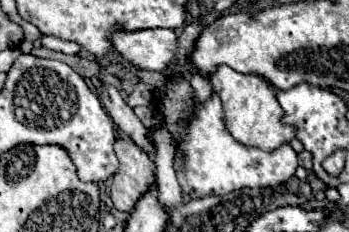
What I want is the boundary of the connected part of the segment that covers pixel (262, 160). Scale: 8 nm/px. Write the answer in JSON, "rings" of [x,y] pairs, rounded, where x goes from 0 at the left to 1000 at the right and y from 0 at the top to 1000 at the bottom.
{"rings":[[[607,409],[607,427],[573,461],[567,496],[550,487],[544,547],[527,573],[521,642],[527,685],[504,668],[499,728],[521,823],[550,841],[556,858],[596,841],[648,841],[699,806],[791,806],[842,763],[854,728],[854,668],[831,625],[808,625],[779,659],[688,625],[642,539],[642,487],[625,409]]]}

